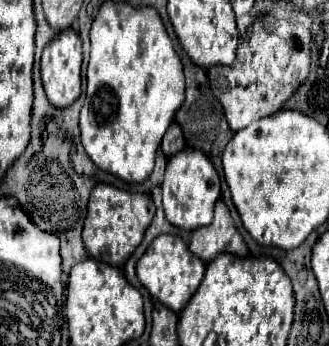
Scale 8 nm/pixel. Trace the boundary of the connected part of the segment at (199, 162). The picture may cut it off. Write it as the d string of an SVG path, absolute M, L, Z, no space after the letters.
M183 148L183 152L177 152L167 160L165 180L161 184L163 188L163 208L165 218L185 230L195 230L199 226L207 226L213 220L213 204L221 194L219 188L219 174L211 160L193 148Z

